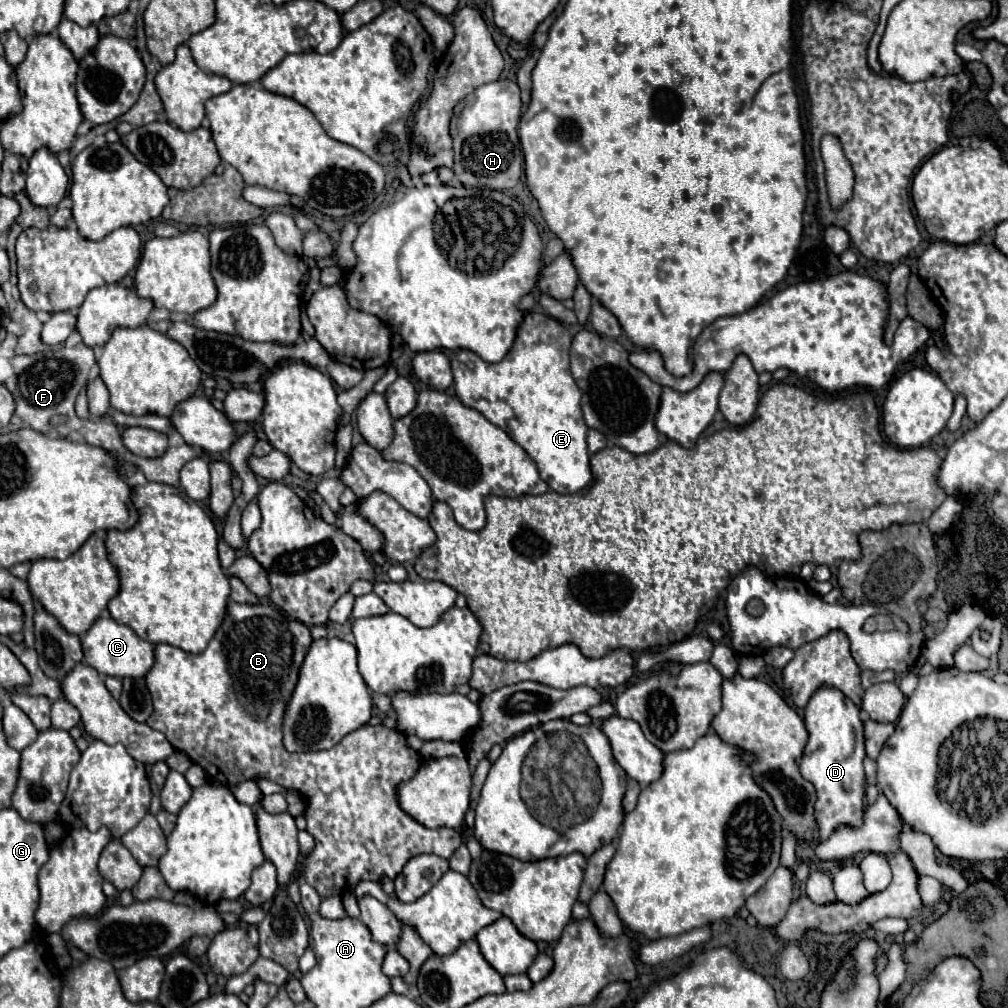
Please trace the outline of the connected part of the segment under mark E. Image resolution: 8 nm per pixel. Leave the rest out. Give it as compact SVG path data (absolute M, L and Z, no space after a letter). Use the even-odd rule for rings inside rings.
M530 311L518 327L512 349L500 363L484 363L472 351L460 351L450 359L458 399L504 429L530 455L540 477L556 493L576 493L592 483L586 447L588 427L580 409L582 391L570 375L570 341L564 323Z

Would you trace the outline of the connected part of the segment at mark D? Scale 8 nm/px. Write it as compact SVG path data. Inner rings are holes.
M820 687L806 705L804 723L810 737L800 763L800 773L816 787L816 821L820 829L818 839L826 839L826 835L830 835L830 831L842 823L862 823L865 786L862 759L866 753L861 722L860 708L850 699L844 703L844 695L836 687Z

